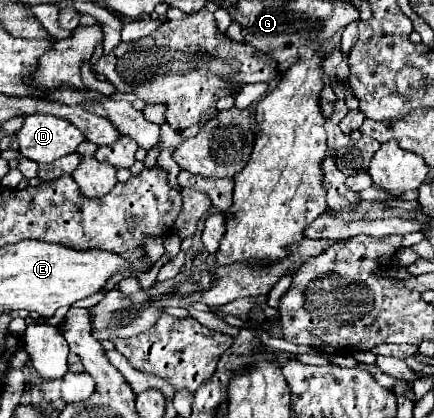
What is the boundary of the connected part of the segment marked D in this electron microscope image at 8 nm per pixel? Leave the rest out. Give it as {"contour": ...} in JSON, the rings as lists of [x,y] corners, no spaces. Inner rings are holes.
{"contour":[[[33,114],[25,118],[17,140],[19,152],[25,158],[37,164],[51,164],[53,160],[75,152],[85,136],[63,118]]]}

